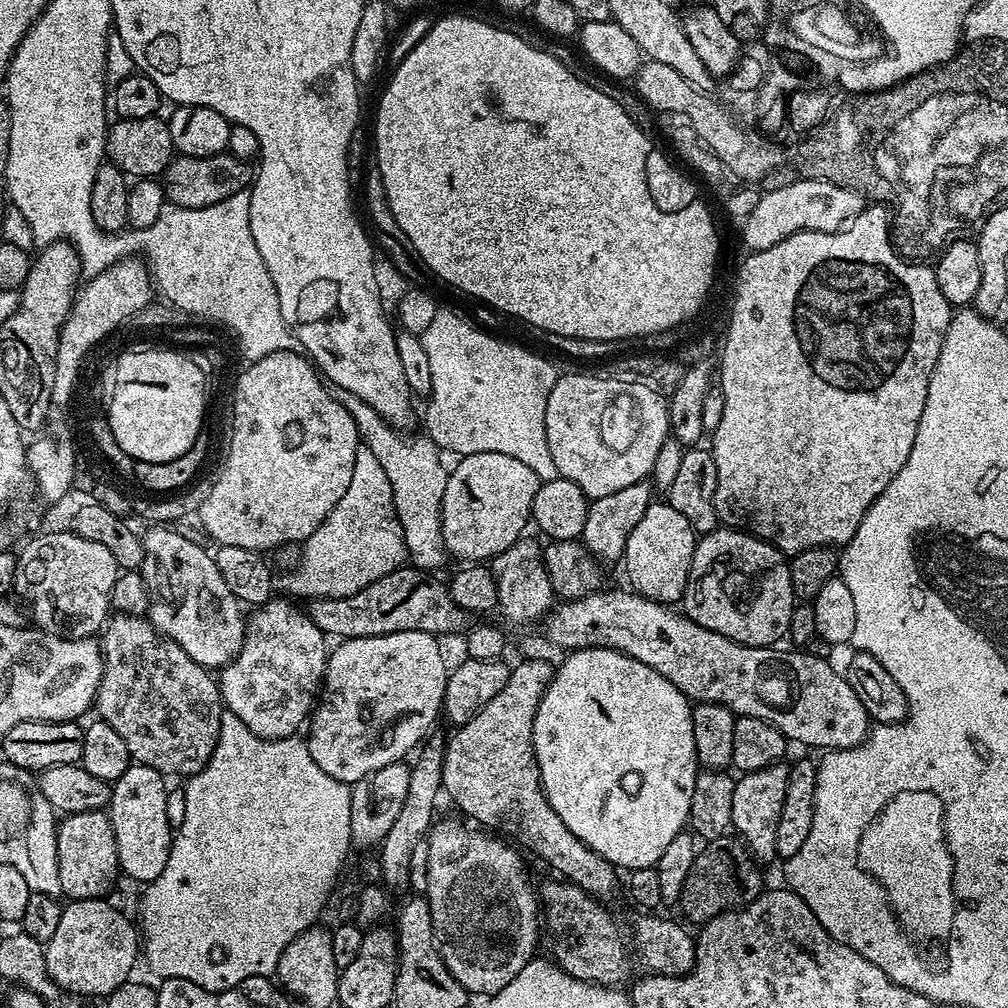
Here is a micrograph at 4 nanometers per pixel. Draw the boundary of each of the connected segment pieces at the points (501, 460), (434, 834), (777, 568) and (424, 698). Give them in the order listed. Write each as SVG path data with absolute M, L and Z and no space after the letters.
M483 452L459 457L455 462L456 469L449 471L438 499L444 547L449 557L464 560L460 562L490 562L525 535L534 494L538 494L542 481L530 466L507 454Z
M444 820L439 824L440 821L429 831L426 837L426 849L428 848L428 893L426 893L426 899L430 906L432 933L436 939L436 946L440 949L442 962L446 962L446 970L450 970L450 974L454 974L454 978L458 978L458 982L468 993L481 992L484 998L491 998L495 996L498 990L506 987L510 978L514 978L514 974L518 974L518 970L522 970L522 966L526 966L537 955L536 943L539 940L541 943L542 940L542 905L540 898L534 884L532 888L531 882L528 881L528 872L524 869L524 860L519 856L521 853L511 843L505 842L487 831L477 830L467 823L464 823L465 825L459 824L456 820Z
M727 526L703 533L696 541L690 578L682 601L683 615L739 644L767 648L788 635L798 597L792 593L789 561L772 544L750 532Z
M418 630L355 636L352 640L341 639L337 644L340 645L337 648L335 645L328 653L322 695L311 713L306 739L310 758L314 758L330 778L351 786L374 770L382 770L382 766L401 763L404 755L433 731L432 723L442 716L450 664L444 661L441 641Z

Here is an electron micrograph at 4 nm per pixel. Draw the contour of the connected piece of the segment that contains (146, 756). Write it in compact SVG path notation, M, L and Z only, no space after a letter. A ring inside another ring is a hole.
M113 615L105 623L99 637L100 654L104 657L102 682L96 691L94 705L99 719L105 720L126 742L133 761L158 770L166 778L187 778L198 774L210 762L214 746L218 742L218 726L222 701L217 677L204 668L178 642L166 638L142 616Z

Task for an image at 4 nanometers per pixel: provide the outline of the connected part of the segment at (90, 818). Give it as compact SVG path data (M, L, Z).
M107 811L69 812L57 823L58 838L58 879L62 881L62 893L68 900L98 900L107 897L108 891L116 884L116 876L121 875L118 862L118 846L114 842L112 822Z

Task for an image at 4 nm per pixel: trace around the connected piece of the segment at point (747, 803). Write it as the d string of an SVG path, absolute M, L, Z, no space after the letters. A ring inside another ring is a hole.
M787 763L771 764L762 770L745 772L734 786L734 806L732 807L732 828L735 835L748 845L757 861L777 859L776 837L778 818L782 818L782 802L786 802Z

